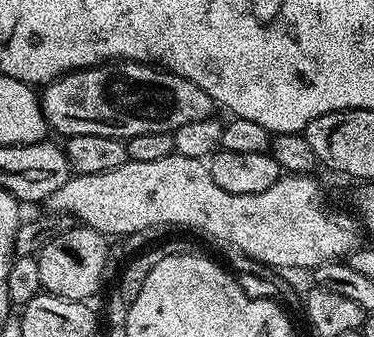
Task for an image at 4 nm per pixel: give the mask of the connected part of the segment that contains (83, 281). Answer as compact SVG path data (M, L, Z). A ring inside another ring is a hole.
M75 227L50 238L50 242L37 254L43 290L73 301L90 299L102 285L102 272L106 269L106 241L103 234L85 227Z

